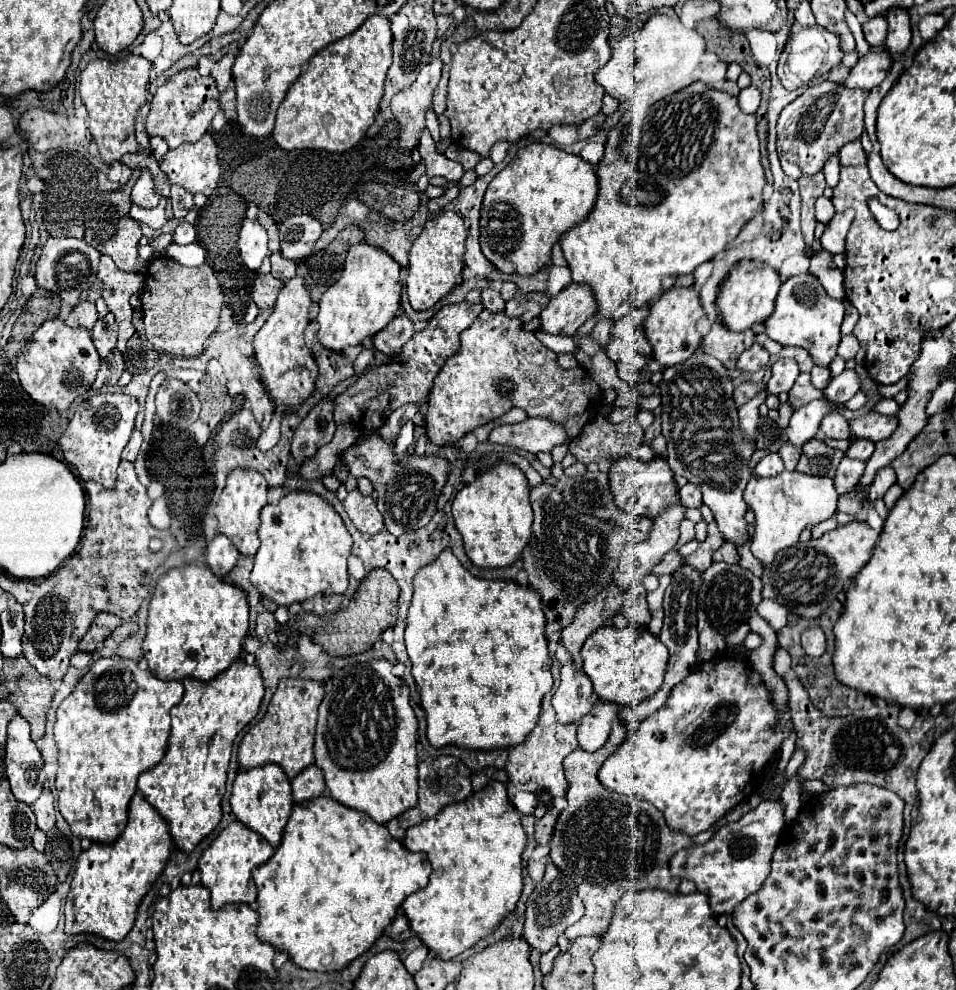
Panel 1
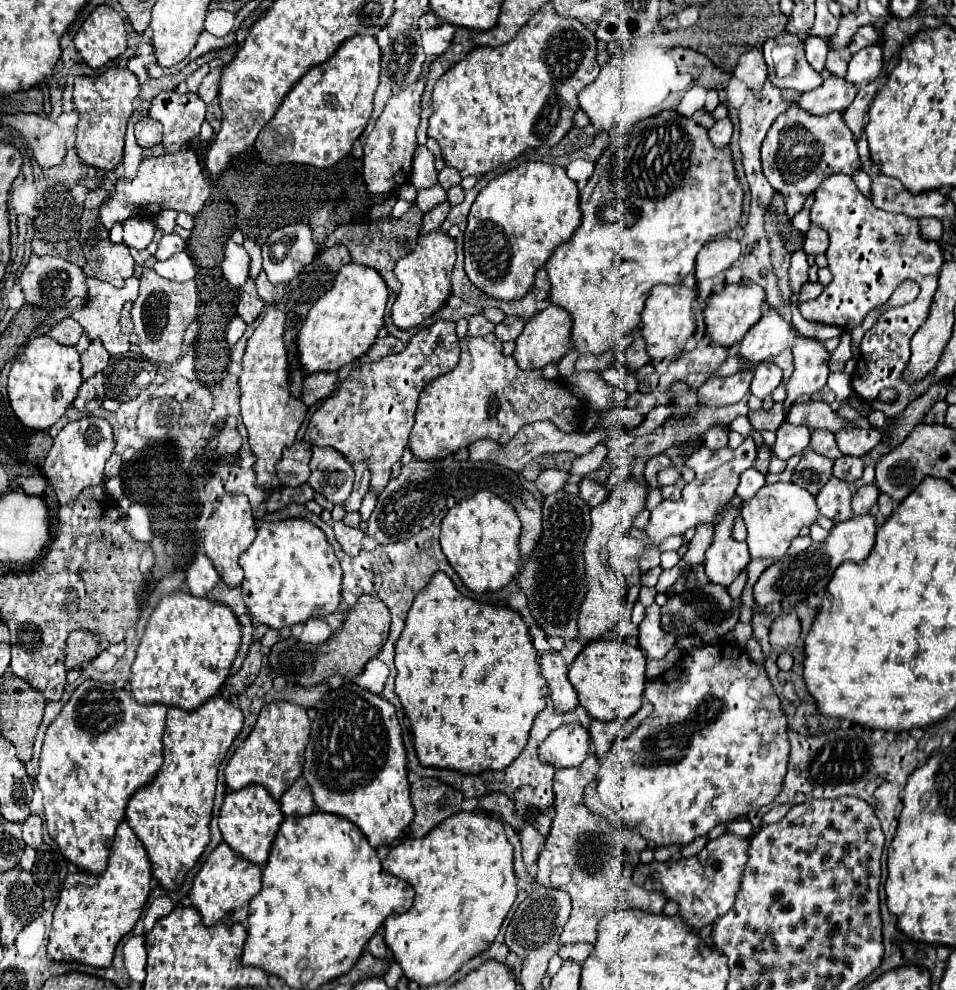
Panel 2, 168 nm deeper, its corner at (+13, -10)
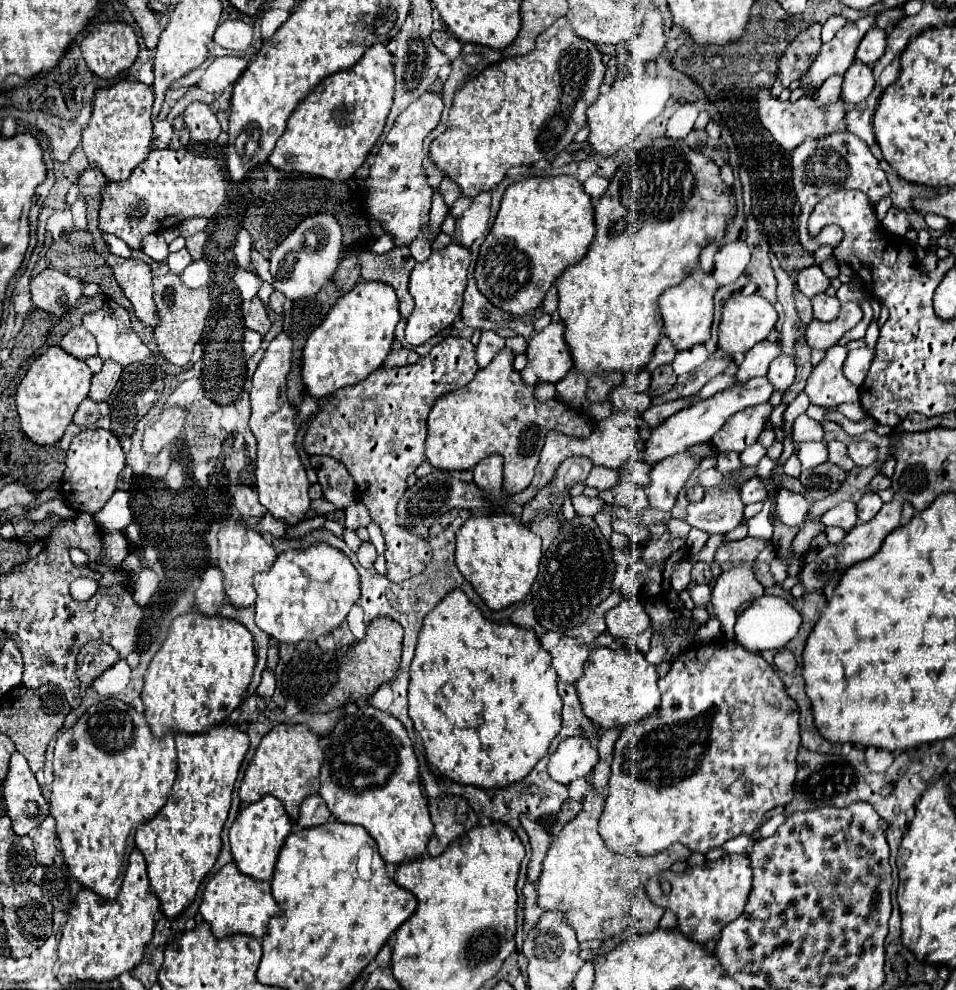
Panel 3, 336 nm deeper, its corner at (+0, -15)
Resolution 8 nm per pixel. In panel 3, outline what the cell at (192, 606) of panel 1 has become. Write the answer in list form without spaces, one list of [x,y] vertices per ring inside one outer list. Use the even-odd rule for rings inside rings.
[[[190,611],[174,619],[164,645],[154,655],[144,677],[142,703],[144,703],[144,717],[152,729],[152,735],[162,737],[168,731],[196,735],[228,719],[228,715],[244,699],[244,693],[252,679],[254,663],[256,663],[256,653],[254,653],[252,635],[240,623],[226,617],[218,617],[218,615],[206,617],[206,615],[200,615],[198,611]]]

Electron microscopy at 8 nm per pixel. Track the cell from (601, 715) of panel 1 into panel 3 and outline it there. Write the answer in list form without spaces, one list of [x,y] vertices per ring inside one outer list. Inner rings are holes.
[[[568,737],[550,757],[548,773],[554,781],[570,785],[578,777],[586,777],[598,763],[598,751],[584,737]]]

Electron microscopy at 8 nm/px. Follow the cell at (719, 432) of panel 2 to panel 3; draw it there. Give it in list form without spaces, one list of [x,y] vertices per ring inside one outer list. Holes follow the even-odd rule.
[[[720,453],[718,455],[718,471],[720,473],[730,473],[730,471],[736,471],[740,469],[742,463],[740,463],[740,457],[736,453]]]

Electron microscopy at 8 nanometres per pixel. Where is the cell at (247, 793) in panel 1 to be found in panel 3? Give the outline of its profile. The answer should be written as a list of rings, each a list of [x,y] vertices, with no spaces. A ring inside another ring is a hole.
[[[262,797],[260,801],[246,805],[230,827],[230,849],[238,871],[252,877],[254,881],[270,881],[276,865],[276,857],[292,831],[292,821],[286,815],[282,803],[276,797]]]

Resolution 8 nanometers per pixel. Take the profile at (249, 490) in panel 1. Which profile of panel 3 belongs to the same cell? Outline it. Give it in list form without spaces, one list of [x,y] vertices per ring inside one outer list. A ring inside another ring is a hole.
[[[238,523],[228,527],[218,535],[218,569],[224,573],[224,595],[226,601],[234,607],[250,607],[254,605],[256,593],[252,587],[254,573],[268,571],[276,559],[276,551],[270,543],[264,541],[264,537],[256,531],[248,531],[246,525]]]

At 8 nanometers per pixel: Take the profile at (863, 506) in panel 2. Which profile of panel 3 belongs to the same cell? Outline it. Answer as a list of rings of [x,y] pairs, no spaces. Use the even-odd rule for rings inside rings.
[[[864,493],[864,497],[856,503],[856,511],[858,511],[858,519],[862,523],[870,521],[882,507],[882,499],[876,495],[876,493]]]

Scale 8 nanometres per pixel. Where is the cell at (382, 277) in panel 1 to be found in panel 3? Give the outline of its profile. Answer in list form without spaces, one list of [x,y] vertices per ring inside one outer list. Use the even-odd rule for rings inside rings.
[[[358,283],[328,313],[324,323],[306,339],[302,351],[302,381],[310,395],[322,399],[342,387],[364,381],[384,365],[394,343],[394,327],[400,321],[394,289],[384,283]]]

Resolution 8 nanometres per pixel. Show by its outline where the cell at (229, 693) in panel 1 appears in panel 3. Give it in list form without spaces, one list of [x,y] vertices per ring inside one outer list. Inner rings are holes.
[[[214,725],[200,735],[176,735],[178,773],[174,789],[160,813],[136,831],[136,849],[144,855],[150,891],[158,897],[168,919],[176,919],[194,901],[202,879],[218,859],[222,849],[220,833],[248,747],[248,735],[236,727]]]

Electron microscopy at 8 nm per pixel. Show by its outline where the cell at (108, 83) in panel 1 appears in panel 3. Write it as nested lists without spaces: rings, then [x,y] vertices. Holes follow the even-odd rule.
[[[124,79],[110,89],[98,89],[88,125],[82,129],[82,147],[90,161],[106,175],[108,181],[124,181],[152,151],[152,89],[136,79]]]

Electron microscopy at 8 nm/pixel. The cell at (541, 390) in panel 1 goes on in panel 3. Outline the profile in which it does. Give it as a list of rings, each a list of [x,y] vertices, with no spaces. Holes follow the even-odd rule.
[[[504,349],[486,369],[480,369],[466,387],[440,397],[430,411],[426,439],[426,457],[434,469],[442,471],[474,469],[484,457],[494,453],[502,455],[504,495],[516,495],[530,485],[550,431],[560,431],[574,439],[586,439],[592,433],[590,419],[568,409],[562,401],[536,401],[534,385],[522,383],[512,361],[514,353]]]

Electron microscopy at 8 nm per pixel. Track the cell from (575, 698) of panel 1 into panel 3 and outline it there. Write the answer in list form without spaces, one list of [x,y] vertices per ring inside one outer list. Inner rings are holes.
[[[562,637],[560,643],[550,651],[552,665],[560,681],[576,683],[582,677],[584,663],[588,659],[588,645],[578,637]]]

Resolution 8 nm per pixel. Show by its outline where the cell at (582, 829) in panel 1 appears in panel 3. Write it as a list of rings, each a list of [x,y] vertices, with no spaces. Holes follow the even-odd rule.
[[[590,789],[578,817],[566,823],[560,835],[554,837],[536,885],[538,905],[542,905],[542,909],[562,911],[566,921],[570,921],[570,927],[576,931],[578,941],[610,939],[628,933],[632,925],[638,933],[654,931],[664,909],[648,899],[646,881],[650,875],[670,869],[674,861],[684,859],[684,855],[674,853],[674,847],[652,857],[626,857],[612,853],[598,833],[602,801],[604,797]]]

